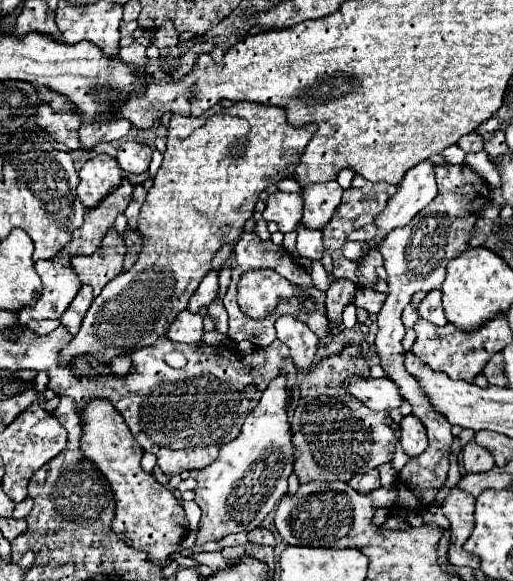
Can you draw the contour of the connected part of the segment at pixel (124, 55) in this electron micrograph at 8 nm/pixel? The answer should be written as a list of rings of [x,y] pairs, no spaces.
[[[143,31],[143,35],[139,39],[135,39],[129,47],[123,47],[121,53],[119,53],[119,59],[123,63],[129,63],[129,65],[135,65],[135,67],[145,67],[147,65],[147,55],[145,55],[145,49],[151,41],[153,33],[151,31]]]

